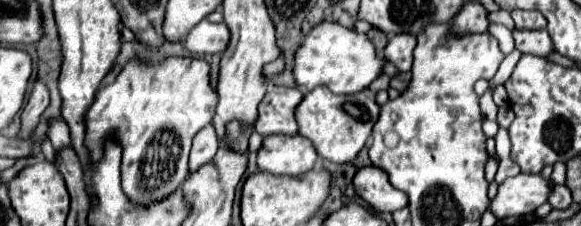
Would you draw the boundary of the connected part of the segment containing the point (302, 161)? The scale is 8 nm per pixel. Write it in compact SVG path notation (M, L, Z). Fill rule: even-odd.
M300 134L266 136L258 152L260 170L272 172L272 174L300 176L312 170L316 162L318 162L318 154L314 144Z

